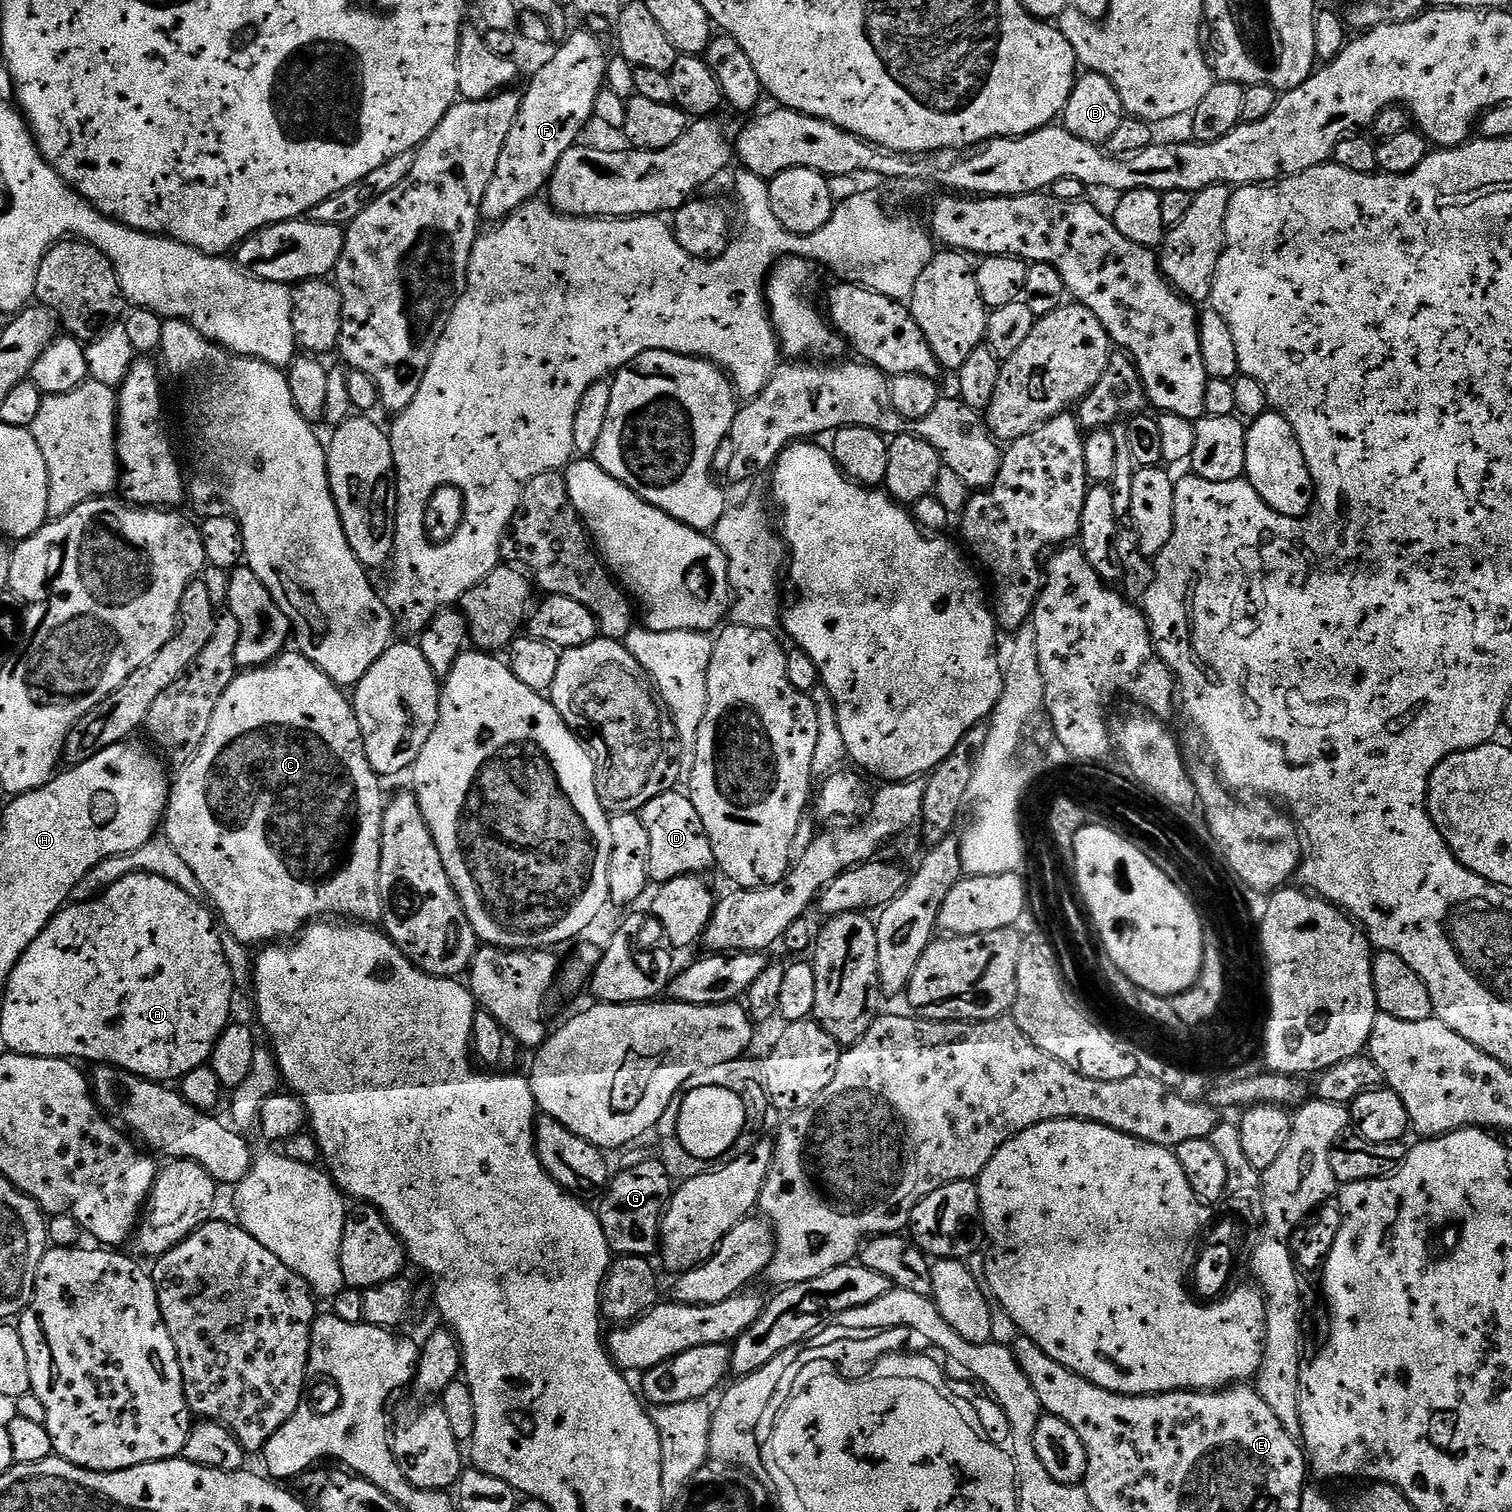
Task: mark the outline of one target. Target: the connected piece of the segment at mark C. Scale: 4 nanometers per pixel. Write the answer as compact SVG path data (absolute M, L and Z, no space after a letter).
M285 651L262 668L249 668L236 675L234 682L226 686L226 694L218 698L218 706L214 706L214 714L210 718L206 738L202 738L202 746L198 746L198 754L194 754L194 758L177 772L180 773L177 776L175 773L168 794L168 811L164 813L162 832L174 850L178 850L178 858L184 859L186 866L194 870L194 878L198 878L204 896L212 899L211 907L222 924L224 919L223 927L232 935L233 941L241 940L244 944L256 944L255 946L280 942L295 937L309 922L329 914L352 922L376 922L383 917L384 907L378 886L382 818L386 803L386 795L380 789L382 780L366 758L351 699L345 695L340 685L334 683L321 668L299 651Z

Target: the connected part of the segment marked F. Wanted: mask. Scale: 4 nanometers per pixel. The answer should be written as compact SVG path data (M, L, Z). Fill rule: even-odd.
M589 30L569 31L568 36L558 44L557 52L533 74L528 89L523 89L518 118L514 118L514 126L510 126L510 134L506 134L502 154L498 154L498 166L494 166L494 178L490 178L490 186L486 186L486 194L482 198L480 215L485 221L504 220L511 212L518 211L524 203L527 205L535 201L539 197L536 195L539 192L541 195L547 189L548 180L562 154L577 147L579 140L576 139L587 126L588 119L593 119L594 102L608 79L610 52L604 49L602 41L604 40L599 35Z

